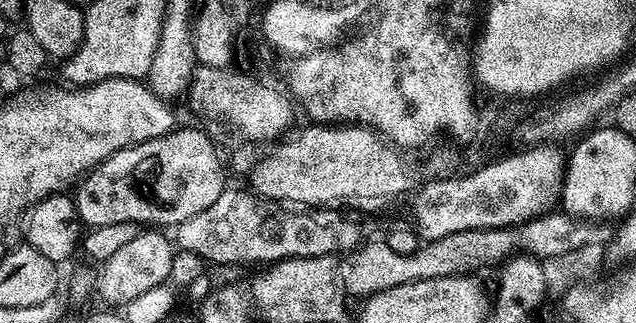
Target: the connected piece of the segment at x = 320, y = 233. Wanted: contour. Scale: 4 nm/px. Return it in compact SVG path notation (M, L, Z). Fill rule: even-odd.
M225 188L220 196L205 211L195 214L193 218L186 219L185 222L176 225L173 235L176 247L187 253L197 254L204 260L204 263L223 264L259 264L255 266L269 266L279 263L280 260L292 260L297 257L323 257L332 255L344 255L355 251L363 242L358 226L345 217L344 213L326 209L313 217L309 214L301 214L299 210L275 210L265 200L256 196L253 192L243 190L231 190Z

